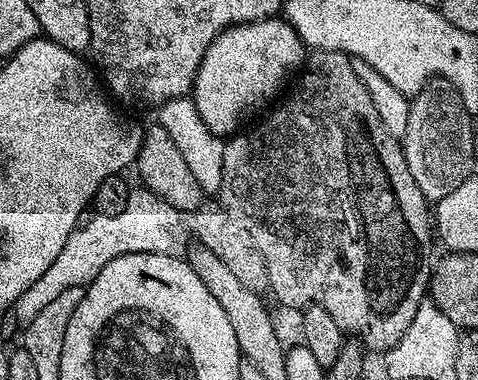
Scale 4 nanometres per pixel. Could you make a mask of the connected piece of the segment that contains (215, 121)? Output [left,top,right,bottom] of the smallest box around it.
[194,18,307,137]

